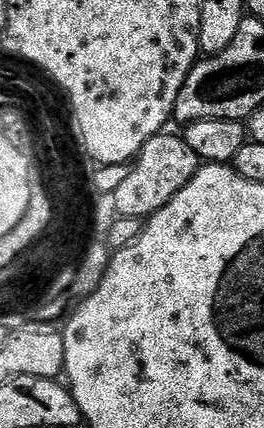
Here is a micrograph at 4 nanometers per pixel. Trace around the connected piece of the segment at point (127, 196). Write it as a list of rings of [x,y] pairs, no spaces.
[[[158,134],[152,136],[141,148],[141,152],[132,161],[129,173],[112,189],[114,206],[117,216],[127,218],[148,218],[154,216],[159,209],[167,206],[191,178],[201,169],[203,161],[197,157],[195,150],[187,146],[184,135],[165,136]]]

